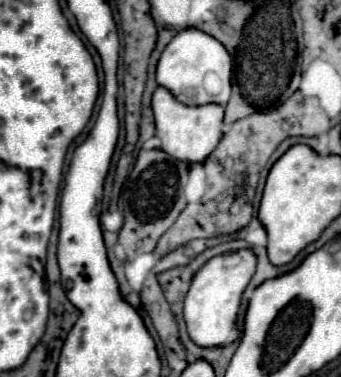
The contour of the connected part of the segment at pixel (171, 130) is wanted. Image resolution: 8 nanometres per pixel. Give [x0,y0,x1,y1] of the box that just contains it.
[153,86,223,164]

